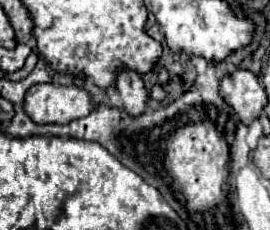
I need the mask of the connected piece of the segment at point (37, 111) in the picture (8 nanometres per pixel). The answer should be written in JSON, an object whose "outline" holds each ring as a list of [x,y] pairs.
{"outline":[[[37,84],[25,94],[25,112],[37,124],[67,124],[89,116],[95,108],[91,94],[77,86]]]}

